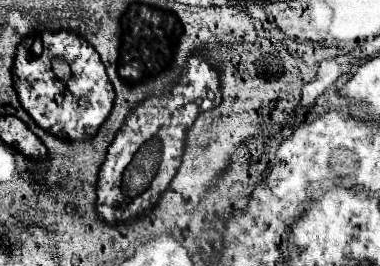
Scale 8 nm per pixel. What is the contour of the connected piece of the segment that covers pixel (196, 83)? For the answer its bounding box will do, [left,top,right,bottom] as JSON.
[98,55,222,223]

